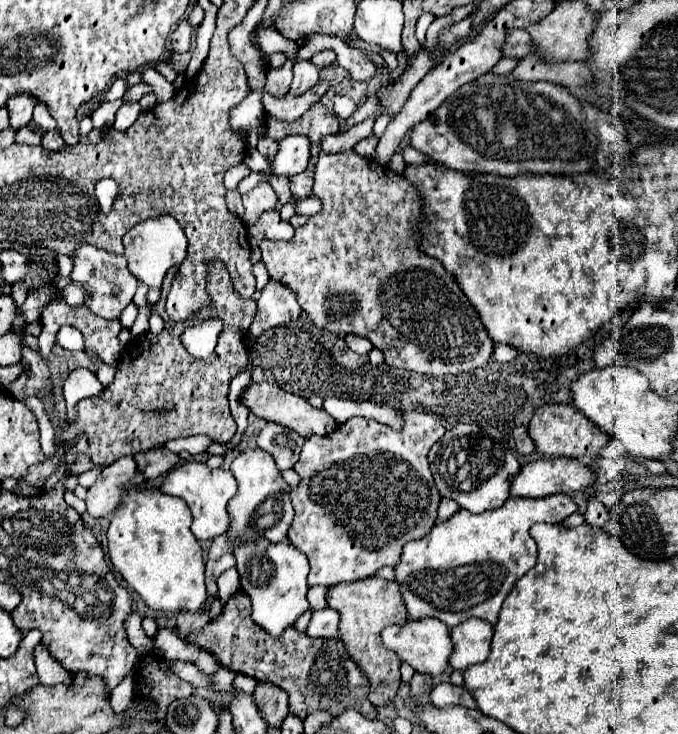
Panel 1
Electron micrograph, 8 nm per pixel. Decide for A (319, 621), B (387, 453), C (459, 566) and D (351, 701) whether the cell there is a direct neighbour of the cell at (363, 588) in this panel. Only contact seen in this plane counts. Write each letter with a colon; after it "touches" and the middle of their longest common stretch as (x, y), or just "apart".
A: touches (339, 618)
B: touches (351, 580)
C: touches (402, 598)
D: touches (361, 671)

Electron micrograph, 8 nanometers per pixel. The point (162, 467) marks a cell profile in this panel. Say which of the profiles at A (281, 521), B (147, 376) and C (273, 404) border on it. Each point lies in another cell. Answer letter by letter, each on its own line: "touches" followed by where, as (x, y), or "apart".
A: apart
B: touches (147, 450)
C: apart

